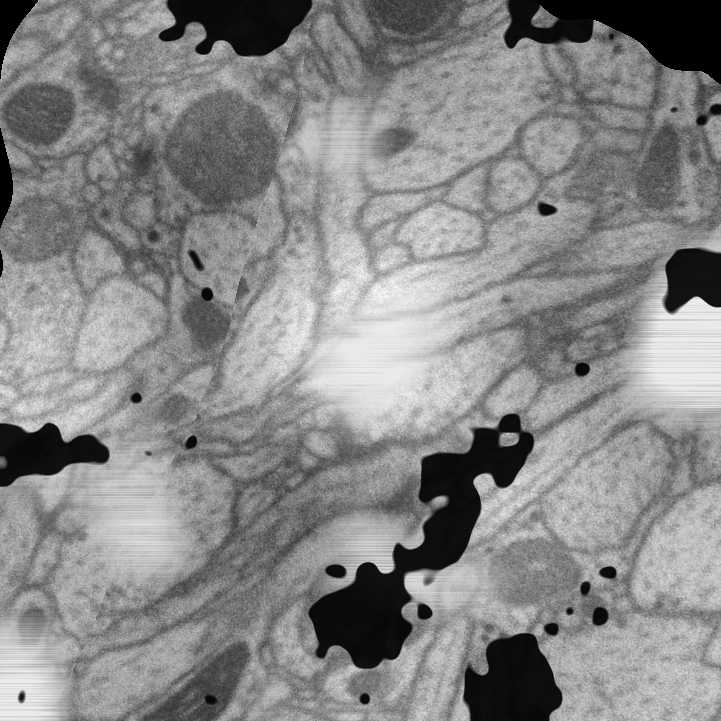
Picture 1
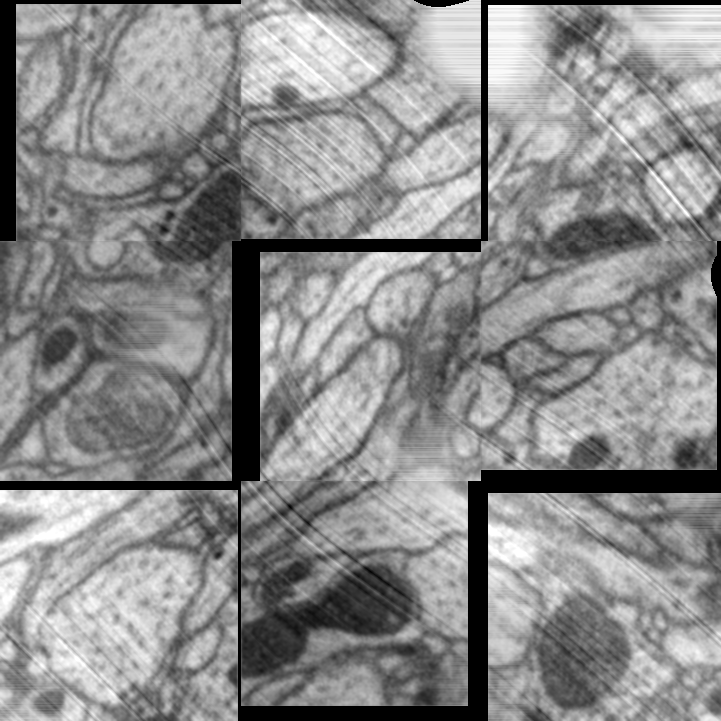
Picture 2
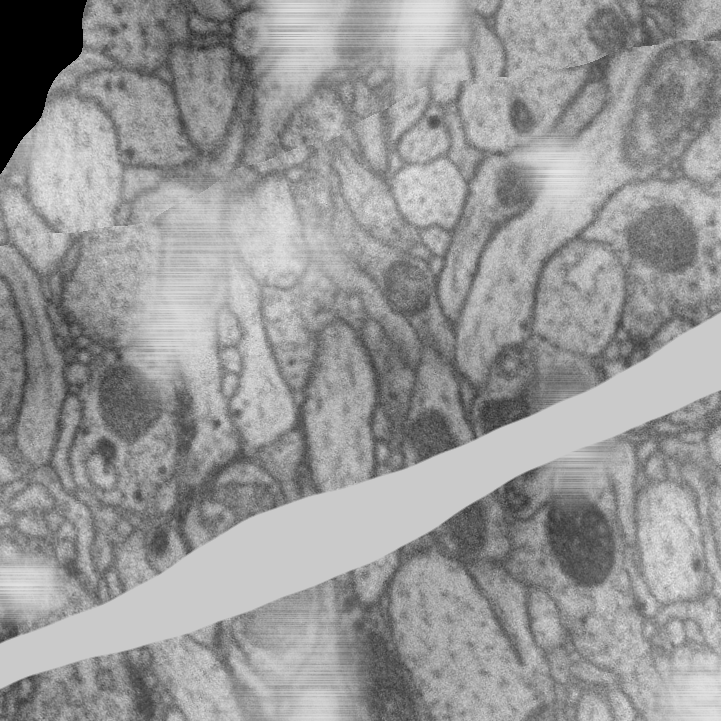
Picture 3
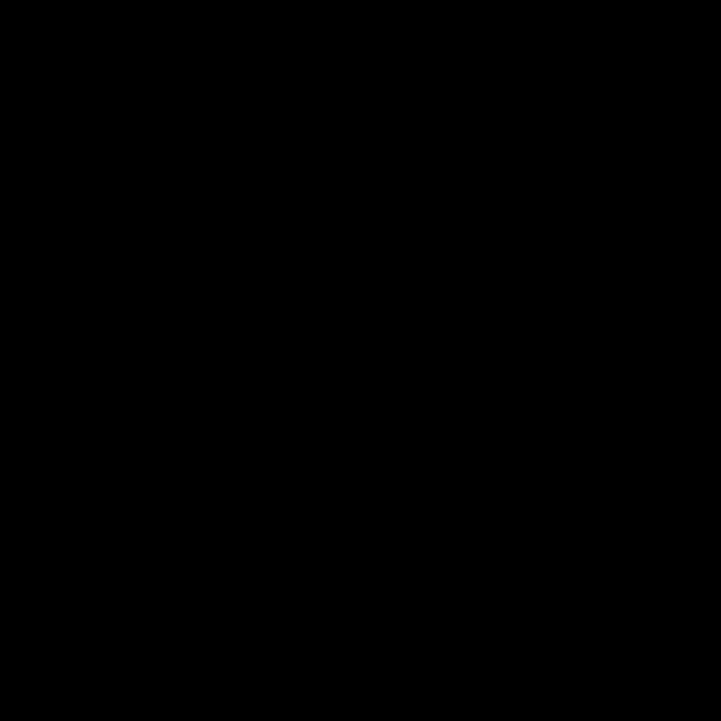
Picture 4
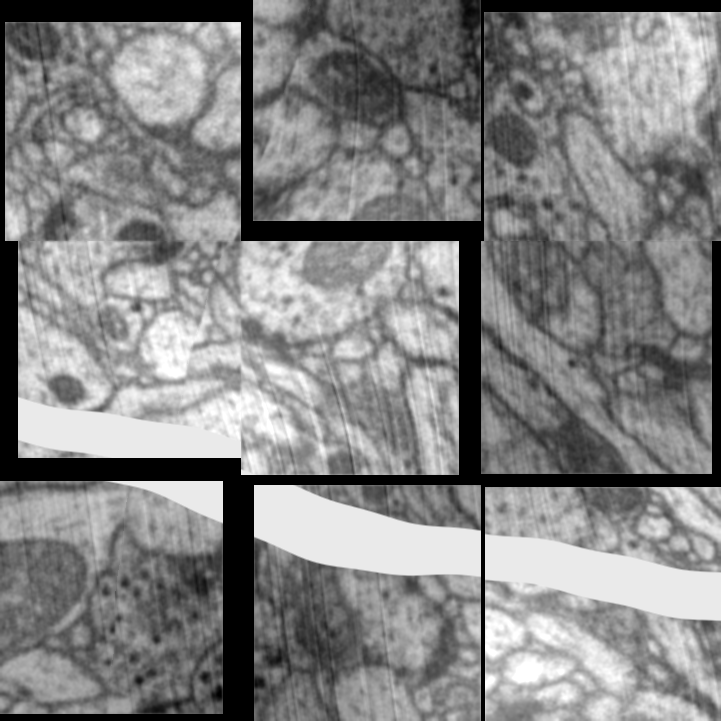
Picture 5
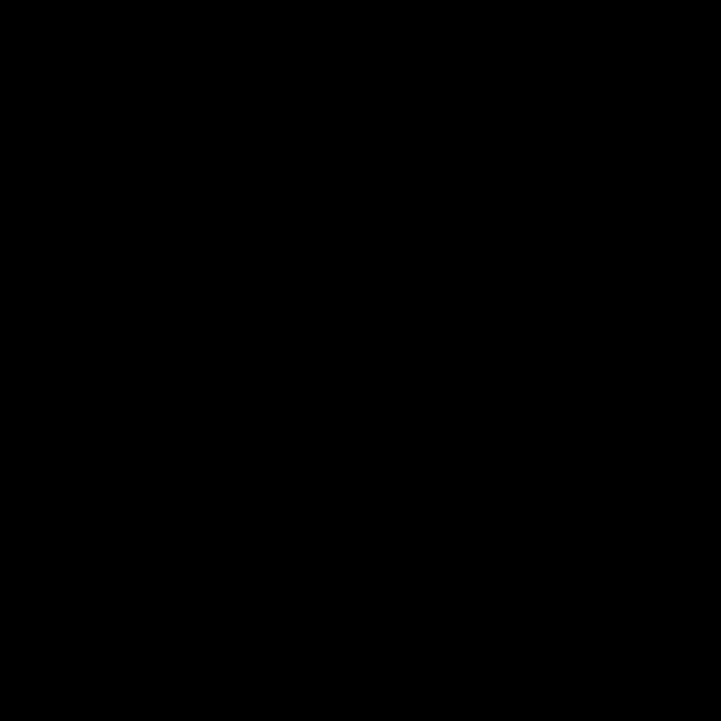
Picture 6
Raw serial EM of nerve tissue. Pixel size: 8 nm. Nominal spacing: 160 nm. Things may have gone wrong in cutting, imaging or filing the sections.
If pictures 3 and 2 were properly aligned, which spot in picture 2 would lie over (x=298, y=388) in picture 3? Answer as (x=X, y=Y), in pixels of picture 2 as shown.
(x=293, y=413)

